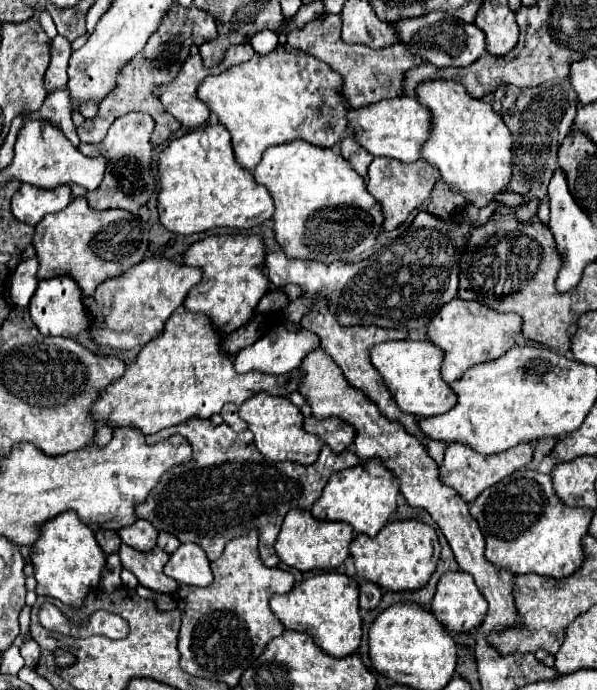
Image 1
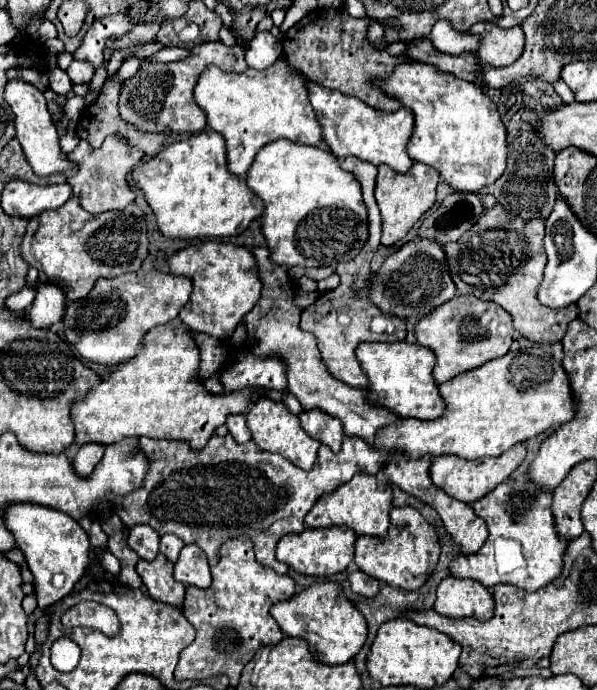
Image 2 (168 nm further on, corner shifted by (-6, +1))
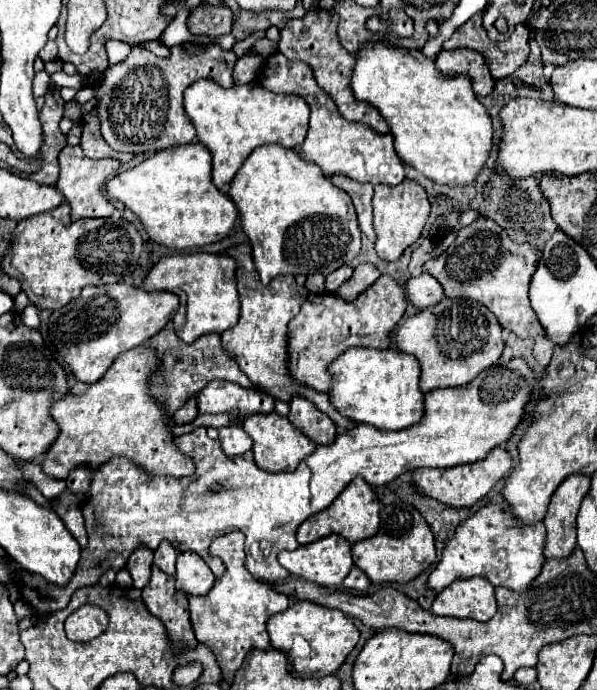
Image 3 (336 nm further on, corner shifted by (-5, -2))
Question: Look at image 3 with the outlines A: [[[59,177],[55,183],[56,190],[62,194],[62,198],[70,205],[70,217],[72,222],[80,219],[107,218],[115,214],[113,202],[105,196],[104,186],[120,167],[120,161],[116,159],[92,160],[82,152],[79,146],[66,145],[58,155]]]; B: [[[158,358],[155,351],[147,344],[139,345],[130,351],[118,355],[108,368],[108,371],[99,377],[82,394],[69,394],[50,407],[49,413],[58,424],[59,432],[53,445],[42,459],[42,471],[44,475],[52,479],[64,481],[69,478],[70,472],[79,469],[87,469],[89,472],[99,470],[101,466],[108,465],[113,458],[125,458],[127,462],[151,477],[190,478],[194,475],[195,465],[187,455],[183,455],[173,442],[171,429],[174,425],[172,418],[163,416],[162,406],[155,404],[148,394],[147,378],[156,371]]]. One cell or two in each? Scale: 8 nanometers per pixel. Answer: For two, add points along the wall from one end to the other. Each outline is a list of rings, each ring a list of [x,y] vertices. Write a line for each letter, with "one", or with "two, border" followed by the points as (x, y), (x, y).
A: one
B: one

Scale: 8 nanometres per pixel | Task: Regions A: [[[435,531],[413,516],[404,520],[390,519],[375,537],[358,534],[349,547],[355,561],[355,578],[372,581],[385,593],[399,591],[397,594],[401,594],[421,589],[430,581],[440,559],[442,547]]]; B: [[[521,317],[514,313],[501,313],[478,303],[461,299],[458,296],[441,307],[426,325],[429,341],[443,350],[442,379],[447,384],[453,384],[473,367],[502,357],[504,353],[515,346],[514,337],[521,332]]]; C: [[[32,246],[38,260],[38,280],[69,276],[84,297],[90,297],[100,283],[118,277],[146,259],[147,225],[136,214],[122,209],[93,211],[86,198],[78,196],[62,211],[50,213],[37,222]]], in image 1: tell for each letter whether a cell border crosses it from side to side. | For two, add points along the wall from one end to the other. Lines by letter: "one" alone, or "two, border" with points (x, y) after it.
A: one
B: one
C: one

